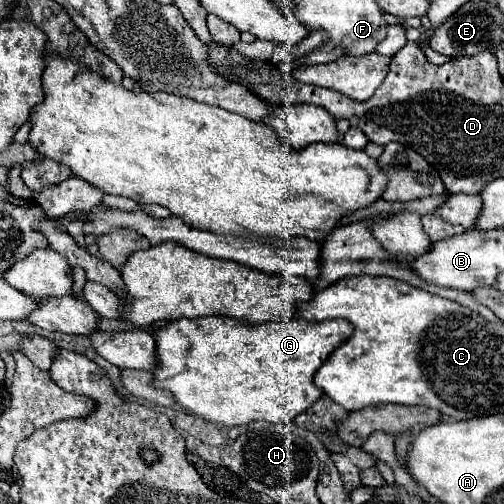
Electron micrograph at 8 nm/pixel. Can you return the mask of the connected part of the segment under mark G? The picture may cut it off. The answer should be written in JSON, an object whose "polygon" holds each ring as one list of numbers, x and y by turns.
{"polygon":[[229,317,177,319,153,333,157,367,151,371,151,385,159,391,171,393,175,403,179,403,185,411,207,423,225,427,237,427,251,421,287,423,293,421,301,411,309,409,323,395,321,389,315,387,313,375,337,349,337,345,341,345,349,335,351,323,343,319,309,323,301,317,293,317,291,321,269,321,257,325,245,325]]}

